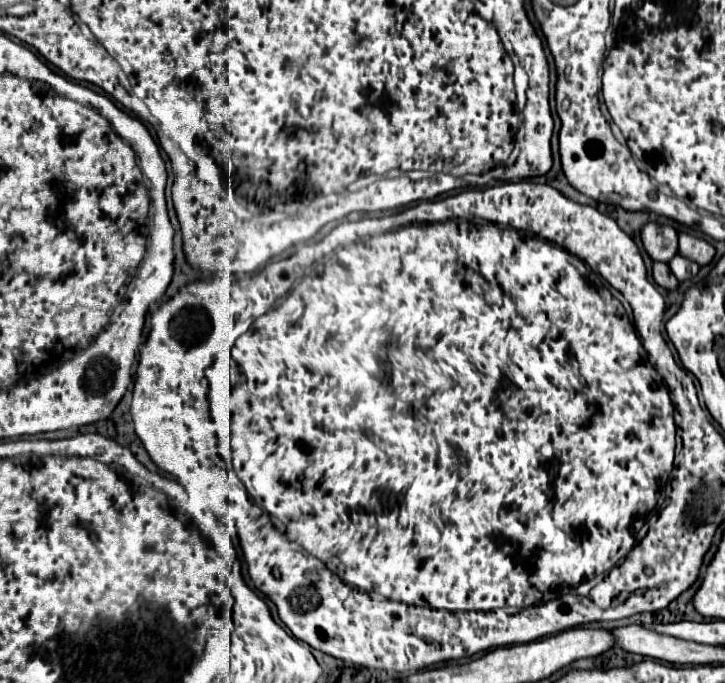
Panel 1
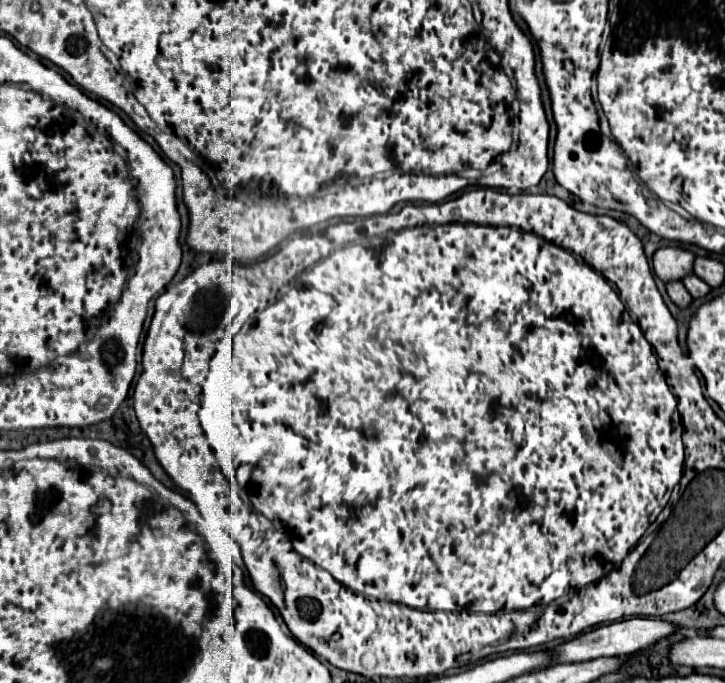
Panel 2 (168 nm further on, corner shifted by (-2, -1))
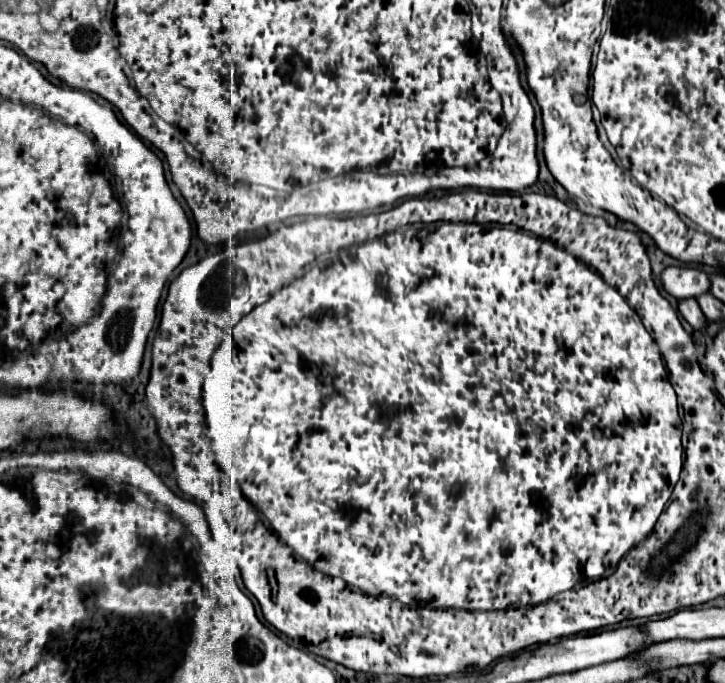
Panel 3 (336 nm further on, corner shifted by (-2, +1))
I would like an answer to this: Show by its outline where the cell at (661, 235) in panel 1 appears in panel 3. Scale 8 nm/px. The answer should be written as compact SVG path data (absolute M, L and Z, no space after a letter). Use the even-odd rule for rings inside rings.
M665 267L661 273L663 289L675 299L697 297L699 293L709 291L709 277L697 267Z

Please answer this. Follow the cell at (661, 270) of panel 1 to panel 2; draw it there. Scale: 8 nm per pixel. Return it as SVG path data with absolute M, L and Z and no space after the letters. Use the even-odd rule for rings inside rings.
M675 281L675 283L667 283L667 293L671 297L671 301L679 307L679 309L687 309L693 301L693 297L687 293L685 285L681 281Z

